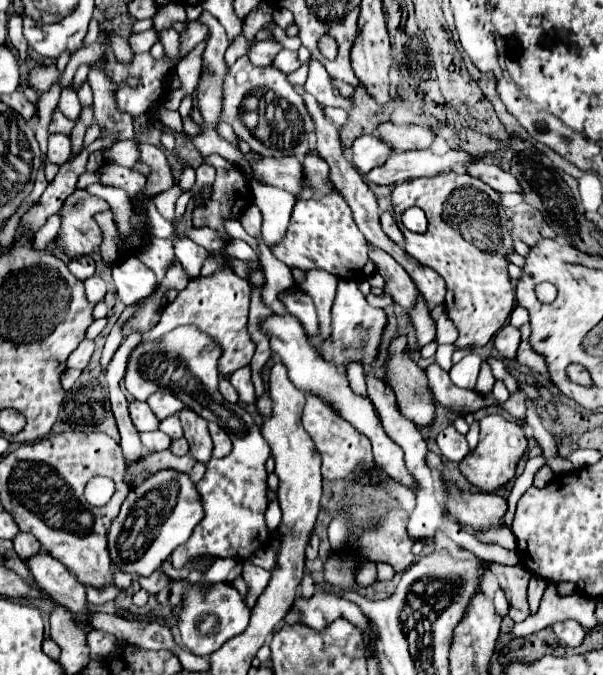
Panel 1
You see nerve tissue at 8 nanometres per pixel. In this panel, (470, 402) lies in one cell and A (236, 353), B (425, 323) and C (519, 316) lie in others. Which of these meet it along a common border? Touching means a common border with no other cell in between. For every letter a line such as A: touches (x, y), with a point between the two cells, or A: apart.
A: apart
B: apart
C: apart

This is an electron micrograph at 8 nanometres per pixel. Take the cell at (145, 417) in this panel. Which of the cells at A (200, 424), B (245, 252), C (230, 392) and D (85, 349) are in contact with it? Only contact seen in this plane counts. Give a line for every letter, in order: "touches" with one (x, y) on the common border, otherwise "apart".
A: apart
B: apart
C: apart
D: apart

